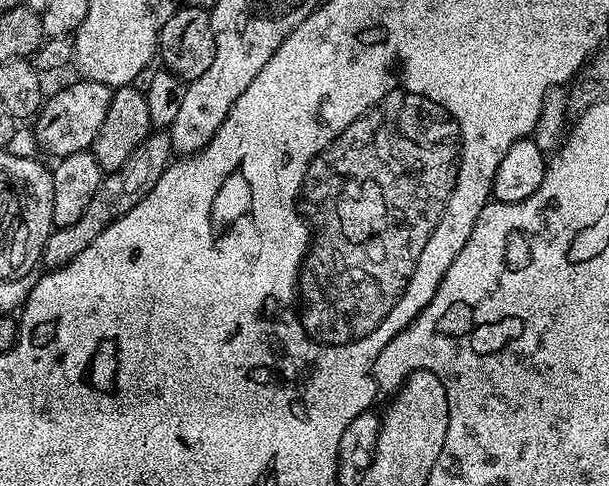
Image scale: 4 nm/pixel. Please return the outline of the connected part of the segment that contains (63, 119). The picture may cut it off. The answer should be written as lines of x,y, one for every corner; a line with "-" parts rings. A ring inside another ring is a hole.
76,80
70,86
62,88
58,94
44,99
43,105
35,115
31,129
37,138
37,145
42,151
54,154
60,160
75,152
89,150
96,138
96,133
103,125
114,91
98,82
-
37,122
37,123
36,123

